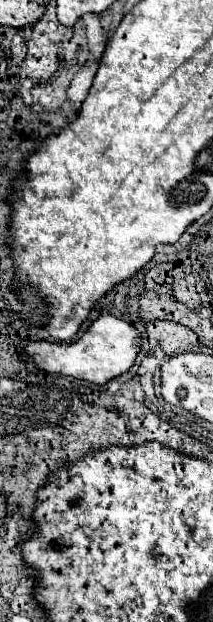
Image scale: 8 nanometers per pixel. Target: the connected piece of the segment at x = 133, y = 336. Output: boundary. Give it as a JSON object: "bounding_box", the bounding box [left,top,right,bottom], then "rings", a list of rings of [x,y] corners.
{"bounding_box":[27,315,141,385],"rings":[[[99,315],[99,319],[93,321],[91,327],[83,333],[83,337],[73,343],[37,341],[27,347],[27,353],[31,355],[33,363],[39,369],[49,373],[71,375],[75,379],[83,379],[95,385],[105,385],[107,381],[127,373],[133,367],[139,351],[141,351],[139,331],[131,323],[111,315]]]}

